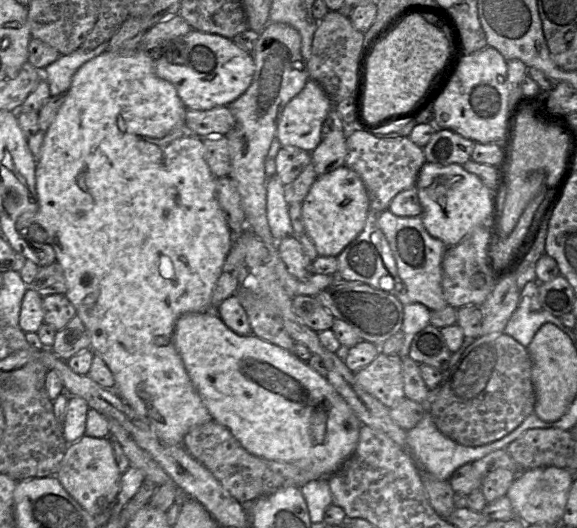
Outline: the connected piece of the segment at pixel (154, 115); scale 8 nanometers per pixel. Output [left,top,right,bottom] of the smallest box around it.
[17,49,234,446]

